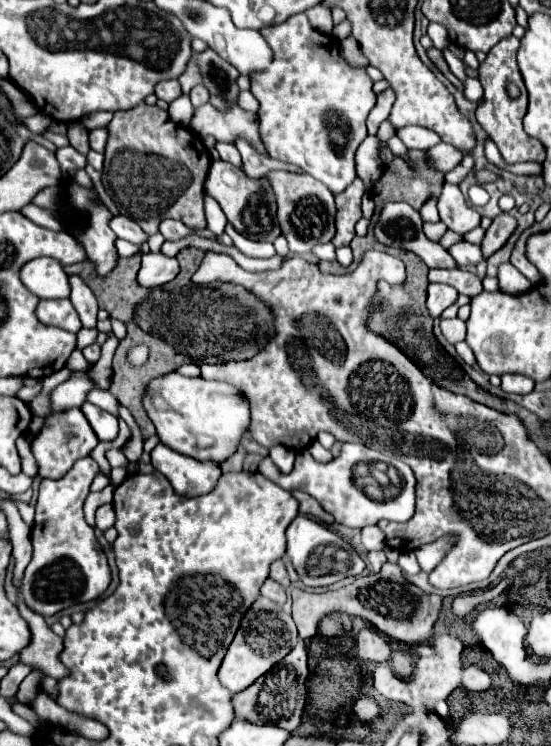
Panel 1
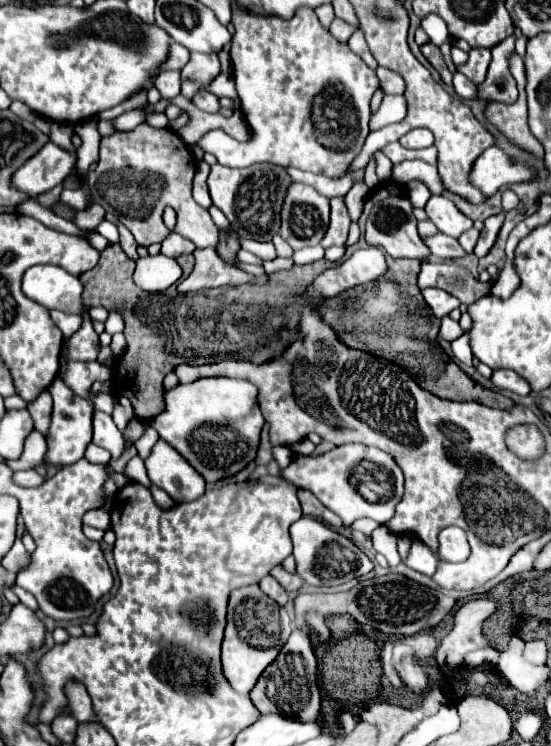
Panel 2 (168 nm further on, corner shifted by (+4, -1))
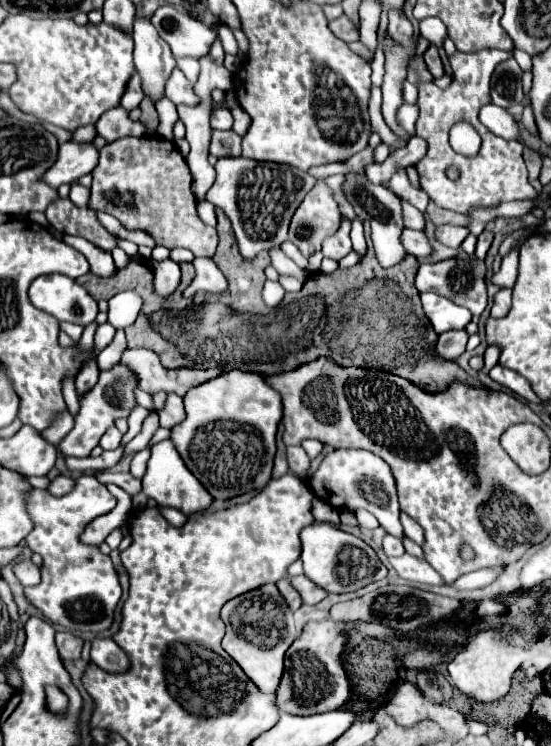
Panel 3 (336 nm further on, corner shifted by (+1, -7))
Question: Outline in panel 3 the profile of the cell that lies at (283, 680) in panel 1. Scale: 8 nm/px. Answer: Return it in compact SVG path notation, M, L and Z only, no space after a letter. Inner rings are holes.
M323 621L323 623L307 623L301 637L293 641L285 655L285 669L281 683L275 691L275 705L279 711L291 715L319 715L333 709L339 709L349 701L351 689L345 677L345 669L341 665L341 651L345 647L345 627L343 623Z

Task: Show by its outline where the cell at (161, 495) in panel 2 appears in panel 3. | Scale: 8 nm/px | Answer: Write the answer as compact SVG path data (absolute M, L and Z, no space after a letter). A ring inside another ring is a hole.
M158 506L158 509L168 523L175 527L182 527L187 522L187 516L175 508Z

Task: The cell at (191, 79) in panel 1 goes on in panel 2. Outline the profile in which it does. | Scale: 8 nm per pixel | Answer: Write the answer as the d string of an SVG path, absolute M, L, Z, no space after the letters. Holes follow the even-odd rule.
M192 53L190 61L182 69L182 79L198 79L202 83L212 81L220 73L220 63L216 53Z

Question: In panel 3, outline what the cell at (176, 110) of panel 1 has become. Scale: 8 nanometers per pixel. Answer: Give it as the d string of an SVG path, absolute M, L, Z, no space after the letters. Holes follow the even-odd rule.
M185 57L185 59L177 59L177 67L185 73L185 77L189 79L191 85L197 83L197 79L200 73L199 61L191 59L191 57Z

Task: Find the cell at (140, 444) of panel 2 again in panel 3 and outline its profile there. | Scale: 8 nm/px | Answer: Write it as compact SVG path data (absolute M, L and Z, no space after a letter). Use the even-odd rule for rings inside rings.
M143 449L143 451L139 451L135 457L133 457L133 461L131 461L131 473L135 475L135 477L143 477L143 473L145 473L145 465L147 465L147 461L149 461L149 449Z

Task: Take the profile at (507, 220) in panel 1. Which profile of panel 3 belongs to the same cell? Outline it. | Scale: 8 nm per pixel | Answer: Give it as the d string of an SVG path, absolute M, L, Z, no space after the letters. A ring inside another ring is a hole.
M483 231L483 233L479 235L479 239L477 239L475 257L477 257L477 259L485 259L485 255L487 255L487 251L489 251L491 243L493 243L493 231Z

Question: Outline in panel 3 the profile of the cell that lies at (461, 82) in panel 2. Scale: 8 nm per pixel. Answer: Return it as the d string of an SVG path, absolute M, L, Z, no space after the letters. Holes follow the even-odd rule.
M487 103L479 111L479 119L491 133L495 133L503 139L519 139L519 127L505 109L501 109L493 103Z

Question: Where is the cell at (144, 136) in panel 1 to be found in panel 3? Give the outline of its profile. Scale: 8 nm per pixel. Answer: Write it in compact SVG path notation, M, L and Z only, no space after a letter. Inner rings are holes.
M161 135L117 139L101 149L99 165L91 175L91 209L101 209L117 217L125 229L139 229L167 249L185 247L195 257L213 257L217 231L197 215L197 199L191 191L193 177L175 143Z

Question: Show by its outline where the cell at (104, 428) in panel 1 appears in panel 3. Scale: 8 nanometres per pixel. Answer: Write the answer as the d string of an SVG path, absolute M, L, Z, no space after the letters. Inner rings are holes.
M109 427L109 429L105 431L105 435L101 437L99 445L101 445L103 449L117 449L117 447L121 445L121 433L119 433L119 429Z

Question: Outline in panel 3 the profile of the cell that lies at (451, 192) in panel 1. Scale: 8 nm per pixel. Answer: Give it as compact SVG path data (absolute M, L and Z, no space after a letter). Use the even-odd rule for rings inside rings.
M441 225L441 227L437 227L435 235L443 245L459 247L463 243L463 239L469 235L469 229L461 227L461 225Z

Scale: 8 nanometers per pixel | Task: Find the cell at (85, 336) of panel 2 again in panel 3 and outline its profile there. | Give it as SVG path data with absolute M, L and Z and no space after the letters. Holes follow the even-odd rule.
M93 355L93 357L89 357L89 359L83 363L81 371L77 373L77 379L75 379L77 393L89 391L89 389L97 383L97 379L99 379L99 369L97 369L97 361L95 361L95 355Z

